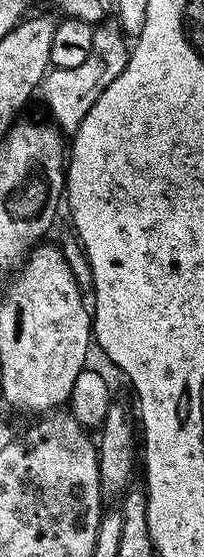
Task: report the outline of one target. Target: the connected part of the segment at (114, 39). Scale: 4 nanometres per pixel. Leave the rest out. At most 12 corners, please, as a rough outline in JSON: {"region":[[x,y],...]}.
{"region":[[98,26],[90,56],[39,88],[62,132],[76,132],[123,73],[130,44]]}

